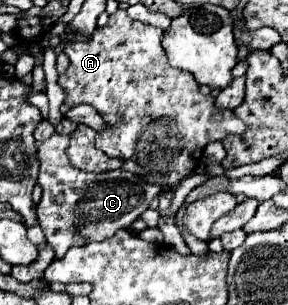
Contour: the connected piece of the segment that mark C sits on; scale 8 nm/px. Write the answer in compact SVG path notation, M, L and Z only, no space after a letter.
M54 134L46 142L38 144L38 184L42 186L42 200L36 206L36 216L46 234L46 242L54 248L56 260L64 258L70 246L100 242L116 234L120 228L130 228L130 224L148 208L150 200L160 192L160 186L148 184L136 174L124 170L110 170L102 174L76 170L66 154L68 142L70 136Z

